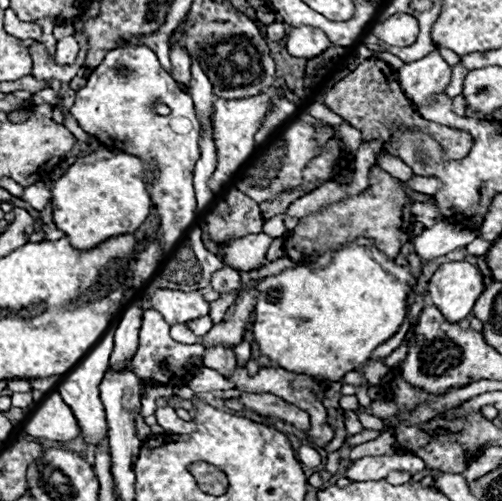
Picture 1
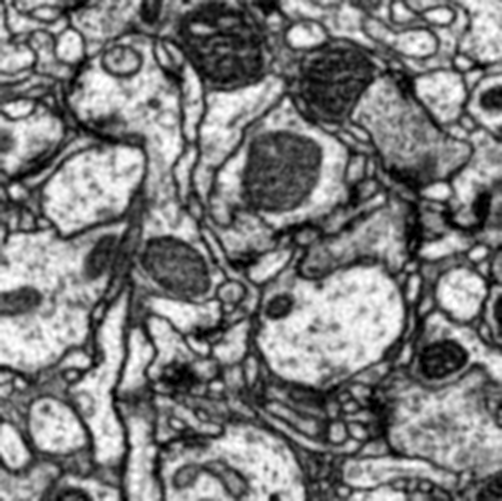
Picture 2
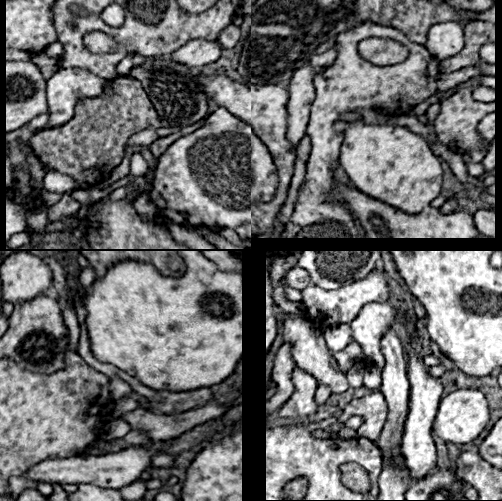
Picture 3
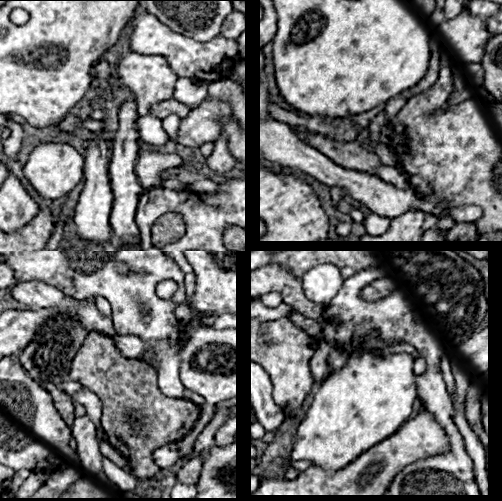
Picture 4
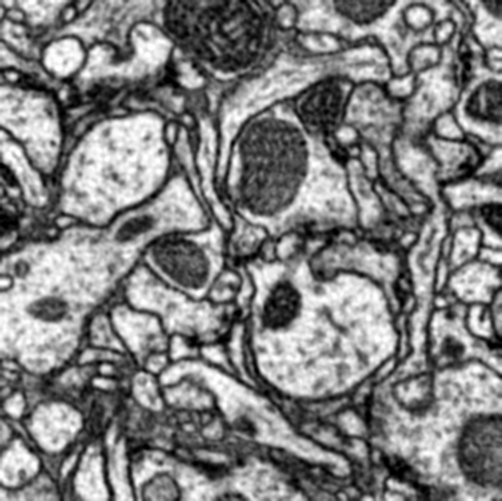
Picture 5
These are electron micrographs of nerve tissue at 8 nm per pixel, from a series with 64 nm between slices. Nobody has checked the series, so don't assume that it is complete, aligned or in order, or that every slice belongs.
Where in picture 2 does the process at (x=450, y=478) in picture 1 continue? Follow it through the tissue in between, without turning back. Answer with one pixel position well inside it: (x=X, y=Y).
(x=365, y=472)

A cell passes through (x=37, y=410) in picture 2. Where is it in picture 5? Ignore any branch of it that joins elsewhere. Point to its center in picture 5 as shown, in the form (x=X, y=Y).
(x=54, y=427)

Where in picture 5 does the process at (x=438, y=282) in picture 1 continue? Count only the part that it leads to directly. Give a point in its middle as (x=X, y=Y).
(x=474, y=284)

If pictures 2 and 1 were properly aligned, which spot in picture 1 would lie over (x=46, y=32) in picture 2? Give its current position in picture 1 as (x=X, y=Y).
(x=44, y=40)

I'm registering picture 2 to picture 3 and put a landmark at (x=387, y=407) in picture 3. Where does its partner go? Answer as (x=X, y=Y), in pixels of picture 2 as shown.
(x=144, y=412)

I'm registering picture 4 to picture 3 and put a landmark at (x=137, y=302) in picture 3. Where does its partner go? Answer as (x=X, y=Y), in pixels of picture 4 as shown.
(x=384, y=24)

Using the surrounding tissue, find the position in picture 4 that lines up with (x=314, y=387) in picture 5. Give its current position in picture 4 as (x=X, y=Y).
(x=333, y=107)

